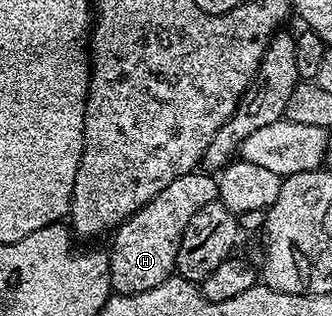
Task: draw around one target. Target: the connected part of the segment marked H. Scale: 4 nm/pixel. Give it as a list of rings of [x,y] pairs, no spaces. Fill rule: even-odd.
[[[197,169],[178,177],[178,181],[170,181],[158,197],[146,201],[142,209],[125,219],[111,236],[112,248],[106,251],[113,292],[117,295],[146,293],[146,289],[154,289],[162,285],[162,281],[173,278],[179,246],[190,217],[202,206],[216,201],[219,194],[217,176]]]

